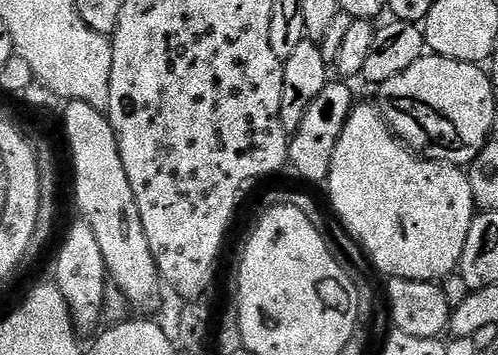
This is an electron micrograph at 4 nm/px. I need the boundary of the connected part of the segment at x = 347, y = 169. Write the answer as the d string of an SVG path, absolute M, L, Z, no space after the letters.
M359 105L352 110L349 121L341 133L341 141L333 153L333 165L325 184L325 190L327 190L328 197L331 198L331 207L335 210L336 217L347 226L348 233L367 250L372 265L383 274L383 277L416 279L417 281L442 281L458 268L459 258L465 249L465 237L469 237L471 223L475 220L477 214L468 172L461 167L452 167L450 163L436 163L430 159L422 158L416 152L408 149L389 130L387 120L383 118L378 106L362 107L362 105Z

